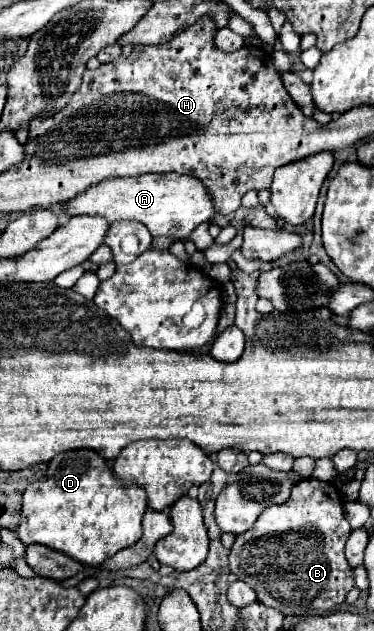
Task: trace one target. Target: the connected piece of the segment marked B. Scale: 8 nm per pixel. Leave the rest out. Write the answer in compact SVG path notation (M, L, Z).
M304 479L294 489L286 503L272 505L262 511L258 521L236 541L230 549L230 571L244 583L248 583L264 605L280 609L284 615L306 615L308 609L328 611L340 605L348 591L354 587L352 567L344 557L344 543L352 527L342 513L340 493L320 479Z

